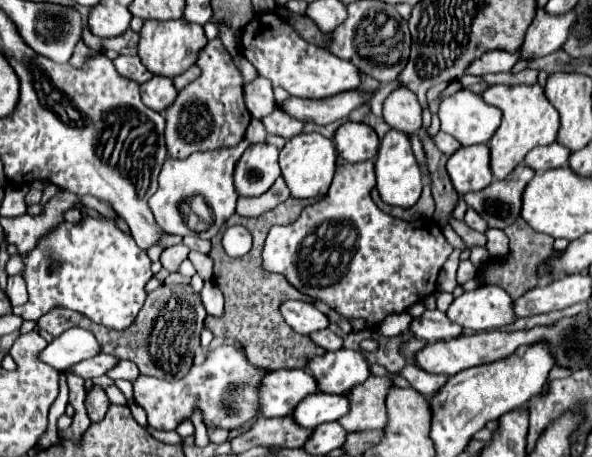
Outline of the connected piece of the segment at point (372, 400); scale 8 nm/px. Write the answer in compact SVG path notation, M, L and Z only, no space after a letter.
M370 376L358 388L352 388L350 398L350 412L338 420L346 432L358 430L382 430L386 426L386 396L394 382L388 376Z

